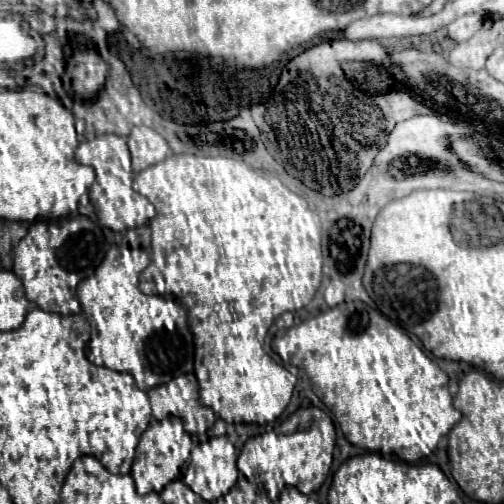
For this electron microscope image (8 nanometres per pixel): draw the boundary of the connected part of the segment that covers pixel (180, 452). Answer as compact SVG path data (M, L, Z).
M168 417L168 419L162 419L162 421L152 419L148 429L140 437L140 443L136 447L132 473L130 473L134 483L136 483L136 491L140 495L146 495L146 493L152 493L152 491L160 493L168 483L172 483L180 475L182 467L190 459L192 448L191 436L184 431L182 421L178 417Z

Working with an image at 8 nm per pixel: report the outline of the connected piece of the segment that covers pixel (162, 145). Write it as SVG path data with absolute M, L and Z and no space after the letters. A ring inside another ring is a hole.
M134 127L128 135L128 147L132 153L132 171L140 173L160 161L170 153L166 139L150 127Z

